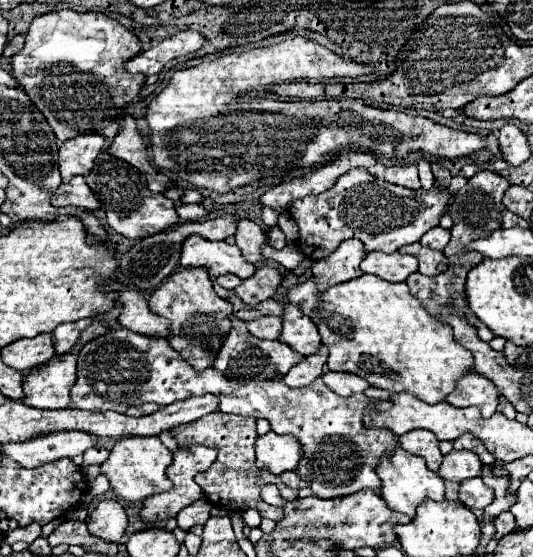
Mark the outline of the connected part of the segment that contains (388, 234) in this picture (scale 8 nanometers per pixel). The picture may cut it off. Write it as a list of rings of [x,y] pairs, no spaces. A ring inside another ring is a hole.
[[[350,169],[338,177],[328,191],[296,199],[288,207],[288,213],[300,229],[296,245],[308,259],[326,257],[326,253],[332,253],[344,239],[350,237],[360,239],[366,245],[366,251],[394,253],[404,245],[420,241],[428,229],[438,225],[448,207],[448,199],[450,193],[440,185],[434,185],[432,191],[412,191],[376,179],[364,169]]]

